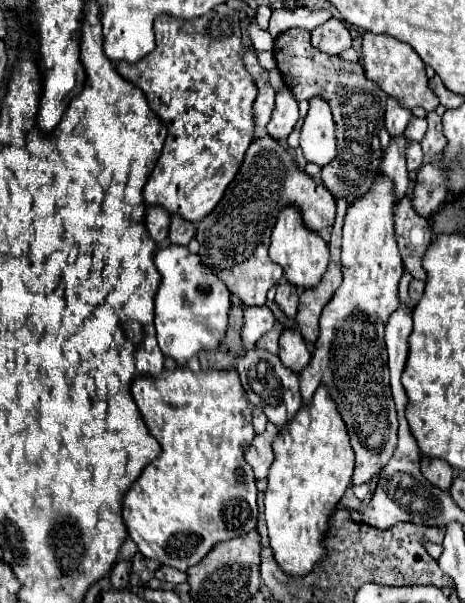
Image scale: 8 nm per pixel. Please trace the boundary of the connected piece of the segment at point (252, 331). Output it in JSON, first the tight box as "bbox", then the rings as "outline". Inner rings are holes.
{"bbox":[243,307,277,349],"outline":[[[245,307],[245,325],[243,325],[243,343],[247,345],[247,349],[255,347],[255,343],[269,333],[277,319],[273,317],[269,307]]]}

